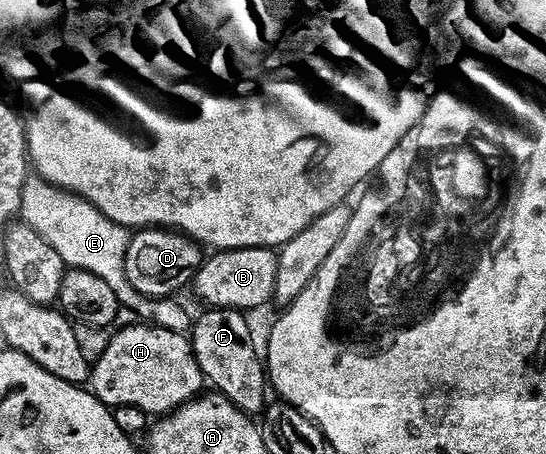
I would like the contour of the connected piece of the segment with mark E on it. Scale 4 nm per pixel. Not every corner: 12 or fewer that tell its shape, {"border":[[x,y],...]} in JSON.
{"border":[[40,178],[19,213],[69,268],[97,274],[122,309],[188,333],[173,298],[139,294],[125,273],[130,229]]}

